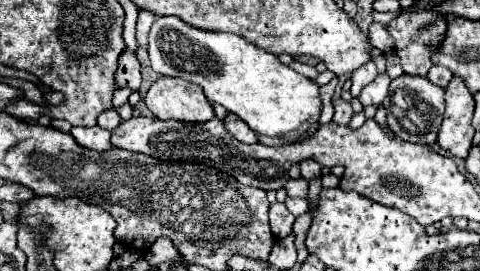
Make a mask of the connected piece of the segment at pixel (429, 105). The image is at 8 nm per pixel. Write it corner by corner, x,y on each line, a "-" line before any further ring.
404,74
390,82
390,92
388,92
386,100
382,102
382,106
386,108
388,126
398,138
402,138
406,142
418,142
418,144
436,142
438,128
442,124
442,110
444,110
444,90
440,86
432,84
424,76

